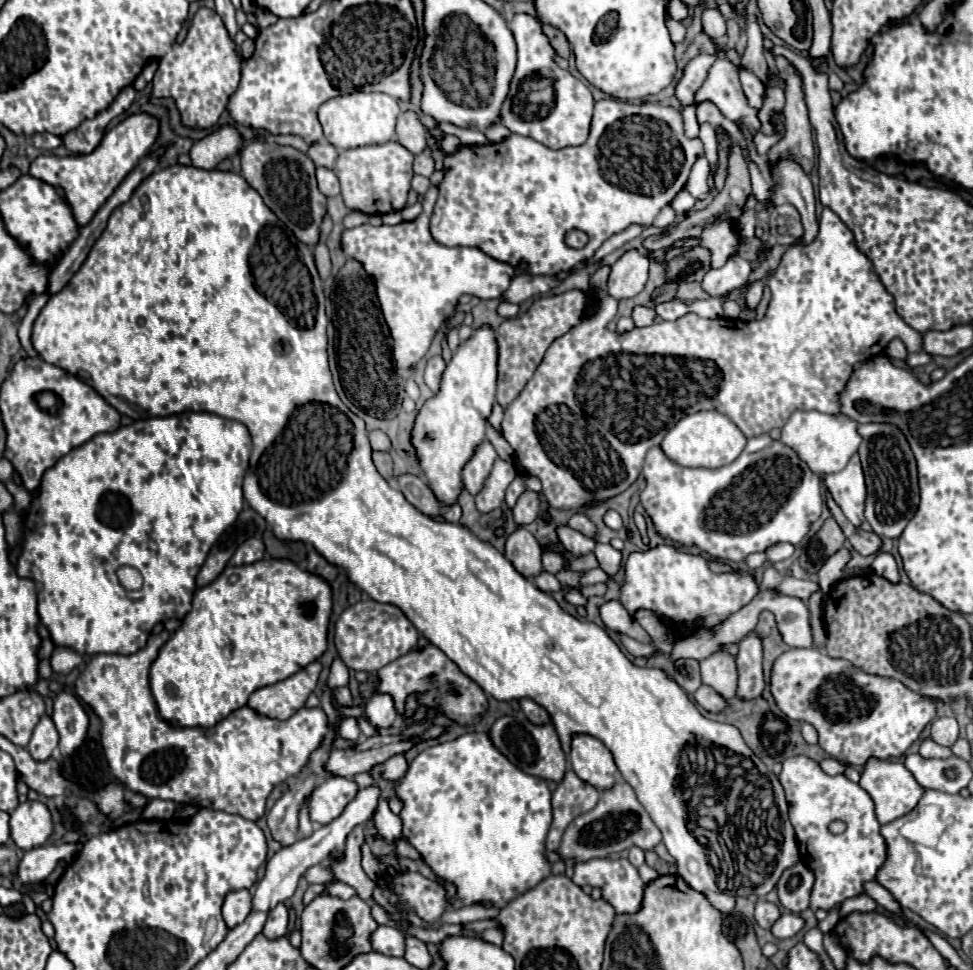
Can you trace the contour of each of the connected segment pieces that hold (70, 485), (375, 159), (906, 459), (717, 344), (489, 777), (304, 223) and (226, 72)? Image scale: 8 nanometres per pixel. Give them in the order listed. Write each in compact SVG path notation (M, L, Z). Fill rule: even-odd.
M182 412L164 418L144 418L136 420L128 426L118 428L110 434L98 434L90 442L74 448L70 454L62 456L50 470L44 472L42 482L38 486L38 494L32 498L30 508L24 520L24 540L22 550L16 562L16 574L22 578L32 578L38 584L38 616L40 622L48 628L54 646L72 648L78 654L134 654L144 646L144 640L152 632L152 628L168 618L184 618L190 612L192 596L196 590L196 574L198 568L204 564L206 554L210 552L212 544L218 536L238 518L244 496L242 496L242 480L248 468L248 458L252 450L252 438L248 428L242 422L222 418L218 414L208 412ZM120 566L134 566L144 576L144 586L138 592L128 592L116 578L116 570ZM148 568L180 568L180 570L148 570Z
M386 142L382 146L360 146L354 150L344 150L338 154L334 164L334 174L342 184L342 198L350 210L364 214L386 214L392 210L402 210L406 206L406 196L410 190L414 154L410 154L400 142Z
M888 422L876 424L860 424L858 434L862 436L860 444L860 462L866 476L866 522L878 536L898 538L910 518L914 516L920 494L918 494L918 476L916 476L916 460L906 442L906 436Z
M824 208L822 216L820 216L820 232L818 232L816 240L808 246L804 246L804 244L790 246L786 250L786 254L782 256L780 268L770 276L768 286L772 290L772 300L770 300L768 312L762 320L750 320L750 322L728 320L728 318L708 320L708 318L700 318L694 312L688 312L674 322L660 322L660 324L652 324L652 326L644 326L644 328L632 328L630 332L624 332L624 334L616 334L616 332L610 332L606 328L606 324L616 314L616 300L612 296L606 296L604 300L600 300L602 302L600 310L592 318L584 318L582 322L578 322L578 326L570 328L566 334L562 334L560 338L556 338L550 344L550 348L546 350L546 354L544 354L542 362L538 364L534 376L528 380L528 384L524 386L520 396L506 408L504 420L502 420L502 432L504 432L504 438L510 442L510 446L514 448L516 468L540 478L542 494L550 506L564 508L564 510L578 510L588 502L606 500L606 498L612 498L612 496L624 492L640 476L646 452L652 446L658 446L662 442L662 438L666 436L666 432L686 412L694 414L700 410L718 410L720 414L726 414L742 430L742 434L746 438L768 434L772 428L782 428L794 410L818 410L818 412L826 412L826 414L840 414L838 398L840 398L840 392L844 390L844 386L846 386L846 382L854 370L854 364L864 362L872 358L874 354L880 354L882 350L886 350L890 340L900 338L904 342L904 346L908 348L908 352L920 352L922 350L922 334L918 330L910 328L896 314L892 294L882 286L882 282L876 276L874 266L866 258L866 254L862 254L858 250L858 246L854 242L854 234L850 232L850 228L830 208Z
M466 732L462 736L458 736L452 742L440 742L436 746L426 748L424 752L420 752L412 764L408 766L406 776L402 778L402 784L396 790L396 796L404 802L404 808L400 812L400 818L404 820L404 838L408 838L408 842L422 854L422 860L444 880L450 880L456 884L458 894L452 902L454 908L462 908L462 906L472 906L478 904L482 900L490 900L494 902L498 908L504 908L510 900L514 900L516 896L520 896L522 892L534 888L540 880L544 880L546 876L550 876L550 864L544 856L544 840L552 822L552 806L550 806L550 788L546 784L546 780L536 778L536 776L528 776L524 774L520 768L516 768L504 754L500 754L494 744L490 742L488 734L480 734L480 732Z
M248 144L242 148L240 156L244 180L262 196L264 204L284 222L288 230L294 232L298 240L314 246L318 242L320 222L326 214L326 196L316 186L316 166L308 154L292 146L266 148L266 144Z
M200 8L188 28L186 40L182 44L174 44L172 50L159 60L158 70L154 74L154 90L156 98L174 98L176 106L182 114L182 122L192 128L208 128L214 126L224 112L230 94L238 88L240 82L240 66L242 60L238 56L236 44L228 36L222 18L210 10Z

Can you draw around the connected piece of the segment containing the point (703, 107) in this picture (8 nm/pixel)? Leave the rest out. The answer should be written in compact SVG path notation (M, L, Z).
M700 102L698 104L698 122L702 124L702 122L710 122L712 126L722 126L728 134L732 134L740 144L744 144L744 136L740 134L740 130L736 128L736 124L734 122L730 122L718 108L716 108L716 104L712 104L712 102Z

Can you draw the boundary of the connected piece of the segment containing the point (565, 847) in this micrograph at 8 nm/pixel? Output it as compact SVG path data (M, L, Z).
M622 778L616 780L616 784L600 794L598 804L586 812L574 818L558 846L558 854L564 860L568 870L574 870L578 862L588 862L592 858L606 858L610 854L618 854L630 846L640 846L642 850L652 850L662 840L660 830L650 820L644 806L638 802L634 788L624 782Z

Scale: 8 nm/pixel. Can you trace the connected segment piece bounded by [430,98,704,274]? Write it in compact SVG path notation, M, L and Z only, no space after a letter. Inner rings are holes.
M604 98L604 100L598 100L594 104L594 116L592 116L592 126L590 126L590 136L588 140L582 144L582 146L568 146L568 148L562 148L562 150L550 150L548 146L542 146L540 142L532 140L532 138L526 138L526 136L518 136L518 134L510 134L506 140L498 142L498 144L486 144L486 146L462 146L458 152L450 154L444 158L444 168L446 168L446 174L444 174L444 180L440 182L440 194L438 194L438 200L436 200L436 206L434 206L434 212L432 212L432 218L430 218L430 232L432 232L432 238L438 242L438 244L444 244L444 246L474 246L474 248L480 248L484 250L488 256L496 258L496 260L502 260L502 262L508 262L512 266L516 266L518 262L528 262L530 266L530 274L558 274L558 272L568 272L570 268L574 268L578 262L586 260L586 258L592 258L594 252L600 248L600 244L610 238L612 234L616 232L622 232L626 230L630 224L642 224L642 226L650 226L652 220L656 218L656 214L674 200L674 196L684 188L688 176L690 176L690 170L694 166L694 162L704 156L704 146L700 142L700 138L688 138L684 134L684 124L682 124L682 114L674 108L674 106L662 106L662 104L652 104L652 102L646 102L646 104L640 104L640 106L634 106L634 104L628 104L628 102L620 102L620 100L614 100L614 98ZM608 130L614 130L614 132L628 132L628 162L626 162L626 154L624 154L624 148L622 148L622 154L620 154L620 140L614 140L614 156L612 156L612 146L606 148L606 156L608 160L604 164L610 164L614 162L614 172L602 172L602 166L600 166L600 138L604 136L604 132ZM572 228L578 228L582 232L588 234L590 242L582 248L582 250L572 250L564 244L564 236L568 230Z

